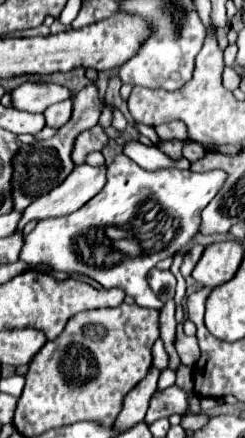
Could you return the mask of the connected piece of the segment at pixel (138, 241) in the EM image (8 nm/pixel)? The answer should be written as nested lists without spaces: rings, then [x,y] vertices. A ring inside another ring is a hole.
[[[121,153],[107,167],[103,191],[69,217],[39,221],[25,237],[19,259],[29,267],[43,263],[53,271],[91,277],[105,289],[123,289],[141,307],[163,309],[163,301],[147,285],[147,273],[161,259],[181,251],[199,233],[201,211],[217,195],[225,179],[227,173],[223,171],[145,171]]]

